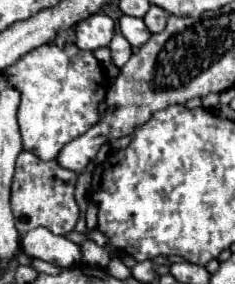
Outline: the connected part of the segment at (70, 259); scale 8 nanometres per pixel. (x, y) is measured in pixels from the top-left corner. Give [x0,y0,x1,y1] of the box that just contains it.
[21,227,81,267]

